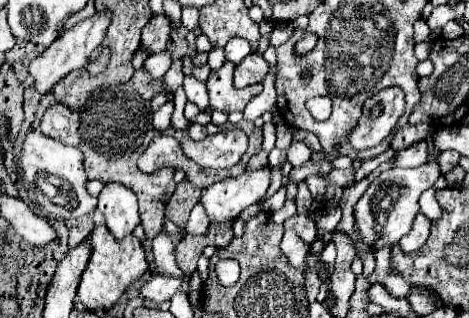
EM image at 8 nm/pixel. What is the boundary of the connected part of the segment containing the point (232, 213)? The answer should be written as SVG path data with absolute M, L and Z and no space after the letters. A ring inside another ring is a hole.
M261 167L253 173L229 177L203 189L199 203L203 205L211 223L233 221L239 213L261 199L269 189L269 167Z

